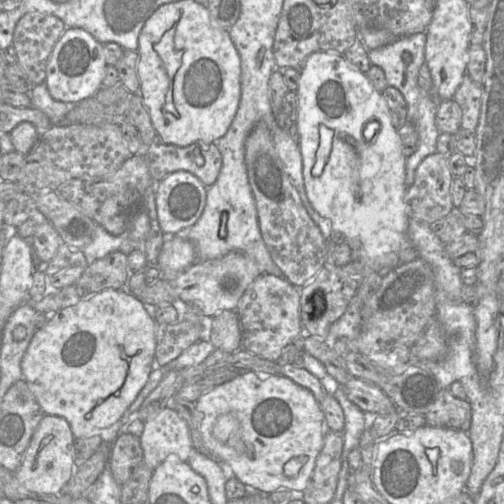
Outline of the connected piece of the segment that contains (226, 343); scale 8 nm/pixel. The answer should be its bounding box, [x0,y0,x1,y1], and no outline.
[210,310,242,353]

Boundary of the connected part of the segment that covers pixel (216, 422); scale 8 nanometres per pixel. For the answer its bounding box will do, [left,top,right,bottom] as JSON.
[195,371,329,494]

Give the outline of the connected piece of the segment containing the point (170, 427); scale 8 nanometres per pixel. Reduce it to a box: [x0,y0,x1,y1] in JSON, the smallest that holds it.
[140,407,192,469]

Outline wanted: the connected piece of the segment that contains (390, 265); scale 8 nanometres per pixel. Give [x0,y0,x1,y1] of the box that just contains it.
[296,51,413,273]

